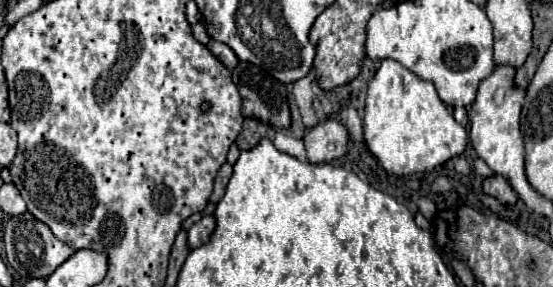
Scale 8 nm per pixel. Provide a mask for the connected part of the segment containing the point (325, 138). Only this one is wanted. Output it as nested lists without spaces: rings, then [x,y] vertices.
[[[326,119],[304,135],[304,145],[310,163],[330,163],[332,159],[346,155],[348,143],[348,129],[336,119]]]

